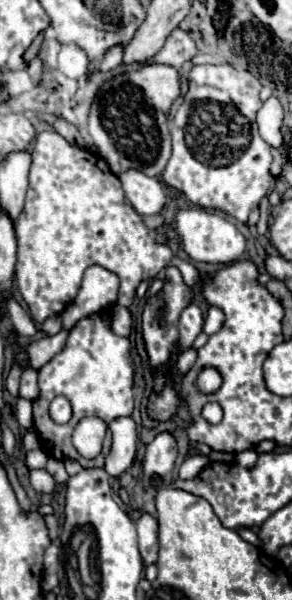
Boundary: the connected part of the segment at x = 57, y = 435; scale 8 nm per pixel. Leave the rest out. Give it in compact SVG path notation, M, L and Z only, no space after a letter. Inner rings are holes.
M98 312L94 316L82 318L68 334L68 342L60 354L56 354L48 364L44 364L38 370L38 384L40 394L32 402L34 406L34 430L42 438L42 450L56 458L66 460L72 458L82 464L82 468L102 468L106 462L106 454L110 450L110 436L104 440L104 450L94 460L84 460L76 448L72 446L72 432L76 424L86 416L98 416L106 422L112 422L120 416L130 416L134 408L134 396L132 396L132 376L134 370L128 362L130 342L128 338L116 336L110 330L110 318L108 312ZM56 396L66 396L72 404L72 422L56 424L48 416L48 404Z

